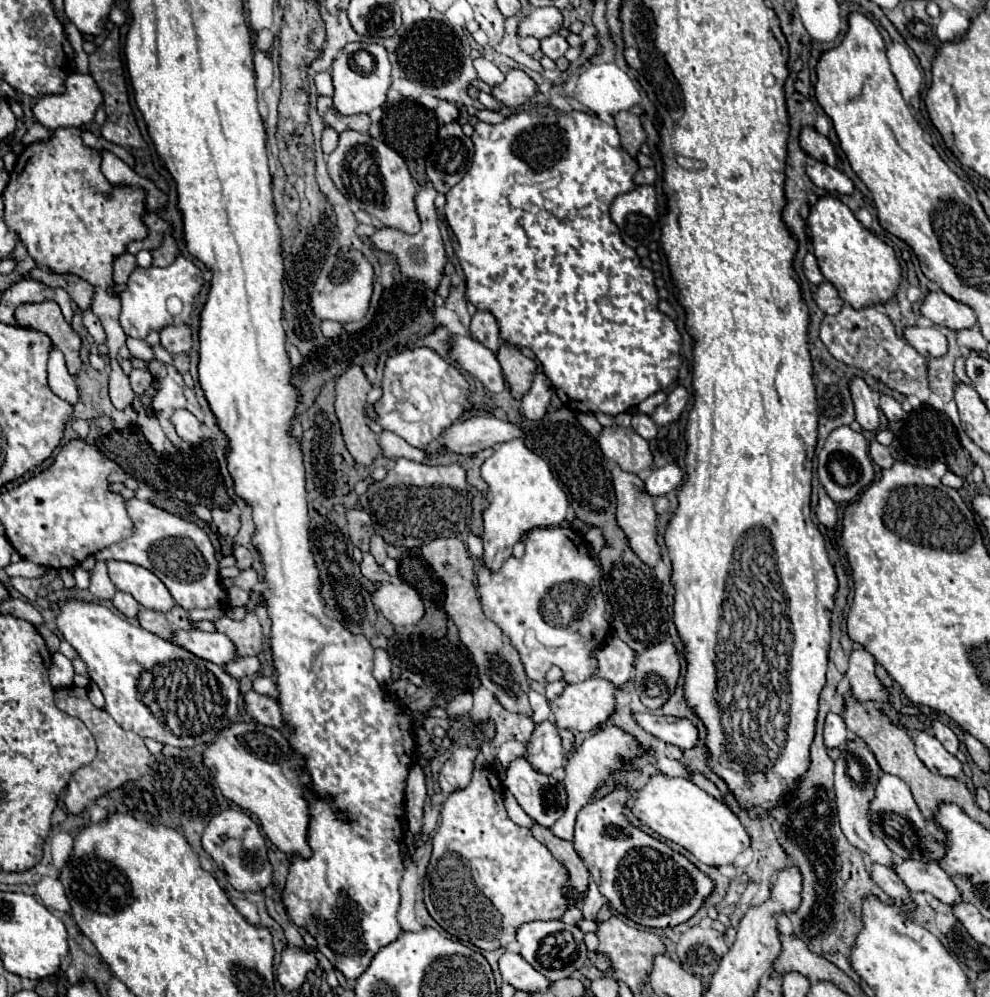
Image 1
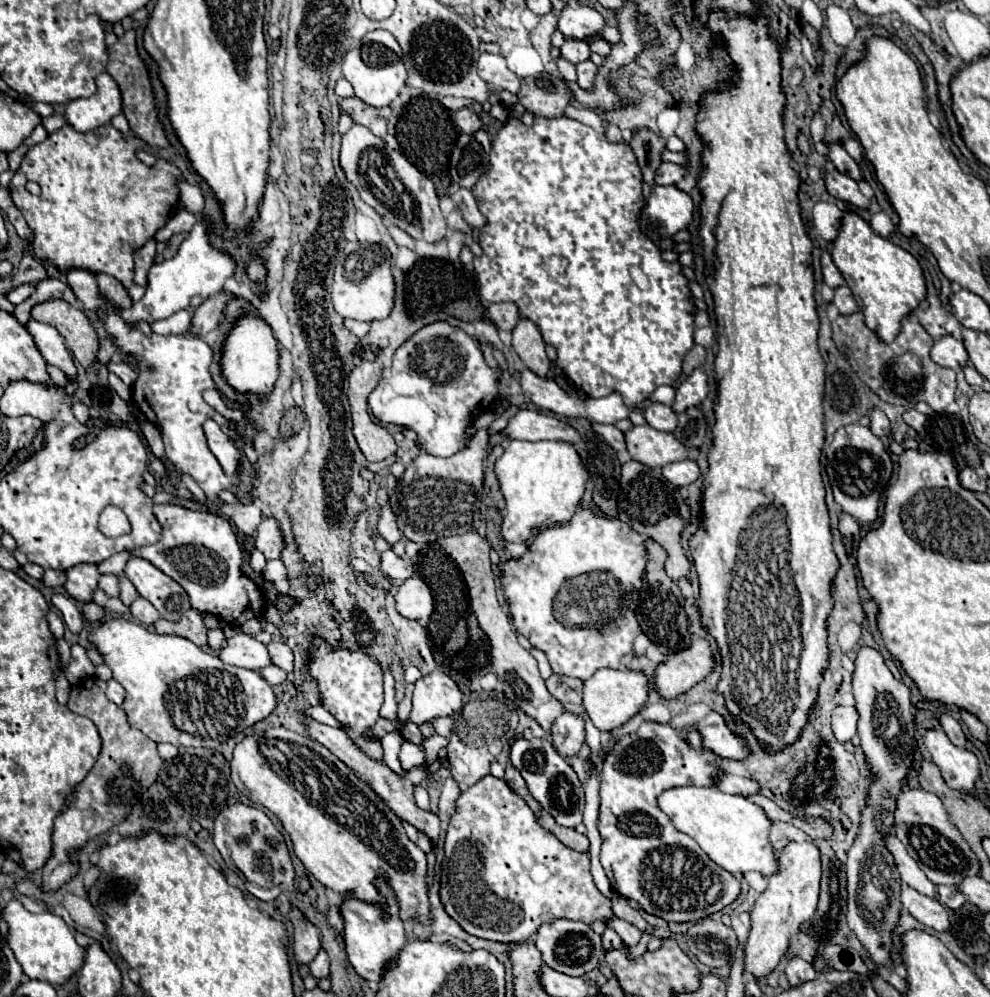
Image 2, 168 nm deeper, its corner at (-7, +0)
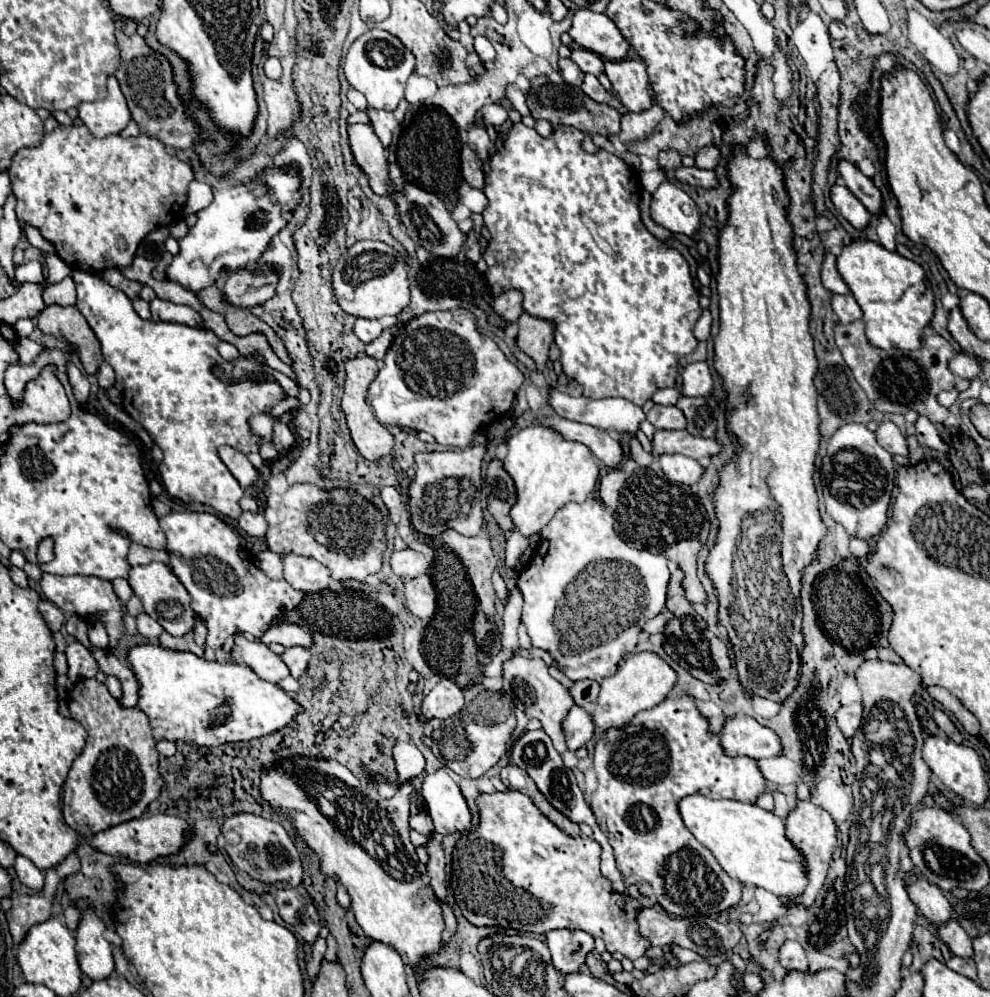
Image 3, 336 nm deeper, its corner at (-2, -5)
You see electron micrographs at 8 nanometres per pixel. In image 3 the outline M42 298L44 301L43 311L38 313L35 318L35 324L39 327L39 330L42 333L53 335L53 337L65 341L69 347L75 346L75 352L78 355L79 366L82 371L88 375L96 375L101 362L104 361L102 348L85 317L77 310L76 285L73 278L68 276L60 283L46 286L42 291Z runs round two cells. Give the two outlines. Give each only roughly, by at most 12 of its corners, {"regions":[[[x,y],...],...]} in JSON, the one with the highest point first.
{"regions":[[[68,276],[42,291],[44,306],[76,306],[76,285]],[[47,305],[35,324],[76,347],[96,375],[102,348],[77,306]]]}

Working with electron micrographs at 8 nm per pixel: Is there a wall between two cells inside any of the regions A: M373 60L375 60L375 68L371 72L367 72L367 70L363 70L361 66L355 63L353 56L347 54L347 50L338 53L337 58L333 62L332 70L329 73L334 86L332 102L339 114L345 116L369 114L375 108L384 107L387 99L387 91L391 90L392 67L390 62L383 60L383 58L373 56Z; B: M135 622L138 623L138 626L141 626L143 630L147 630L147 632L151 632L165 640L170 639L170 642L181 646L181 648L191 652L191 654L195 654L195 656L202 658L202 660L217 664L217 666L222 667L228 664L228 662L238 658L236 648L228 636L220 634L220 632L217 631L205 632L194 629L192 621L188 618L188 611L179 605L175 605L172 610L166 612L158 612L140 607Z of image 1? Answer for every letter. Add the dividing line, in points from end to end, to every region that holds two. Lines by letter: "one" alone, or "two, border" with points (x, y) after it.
A: one
B: two, border (193, 629), (178, 628), (171, 633), (170, 638)

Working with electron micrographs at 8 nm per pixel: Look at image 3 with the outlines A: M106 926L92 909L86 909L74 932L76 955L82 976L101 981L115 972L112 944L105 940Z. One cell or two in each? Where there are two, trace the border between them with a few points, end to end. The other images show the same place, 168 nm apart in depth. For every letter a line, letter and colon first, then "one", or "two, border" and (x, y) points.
A: one

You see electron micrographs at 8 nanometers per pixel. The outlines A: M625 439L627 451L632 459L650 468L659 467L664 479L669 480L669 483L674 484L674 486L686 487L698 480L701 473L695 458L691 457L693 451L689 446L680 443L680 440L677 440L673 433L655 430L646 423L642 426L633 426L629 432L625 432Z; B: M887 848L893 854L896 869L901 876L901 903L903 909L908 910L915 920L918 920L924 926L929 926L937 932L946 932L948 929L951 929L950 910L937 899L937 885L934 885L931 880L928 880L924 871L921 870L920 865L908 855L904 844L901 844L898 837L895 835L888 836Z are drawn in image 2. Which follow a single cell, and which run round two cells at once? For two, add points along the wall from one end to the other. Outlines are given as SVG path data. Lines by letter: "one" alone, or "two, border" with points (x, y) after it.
A: two, border (690, 457), (671, 461), (661, 469)
B: two, border (902, 884), (907, 884), (920, 893), (936, 899)

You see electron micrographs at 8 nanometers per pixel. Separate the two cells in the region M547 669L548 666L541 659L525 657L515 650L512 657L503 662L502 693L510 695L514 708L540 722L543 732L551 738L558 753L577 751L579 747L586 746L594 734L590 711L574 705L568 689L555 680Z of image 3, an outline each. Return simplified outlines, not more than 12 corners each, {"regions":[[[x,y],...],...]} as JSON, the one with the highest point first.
{"regions":[[[539,658],[503,662],[502,693],[562,754],[574,701]],[[573,704],[562,722],[569,751],[594,734],[590,711]]]}

